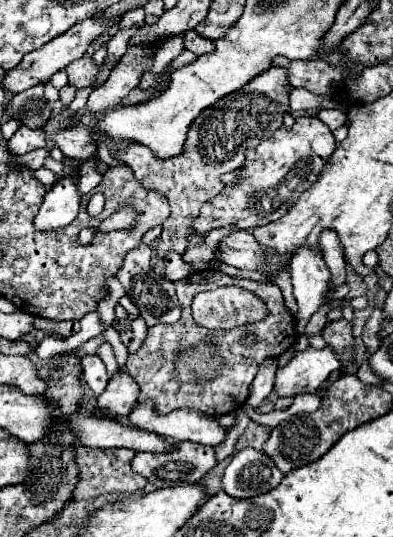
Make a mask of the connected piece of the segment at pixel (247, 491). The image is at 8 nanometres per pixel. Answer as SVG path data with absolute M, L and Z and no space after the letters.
M244 448L232 456L232 462L224 470L222 490L232 498L254 498L254 496L274 490L282 482L282 478L284 478L284 474L276 468L276 464L272 462L270 456L266 456L264 452L258 452L254 448Z

